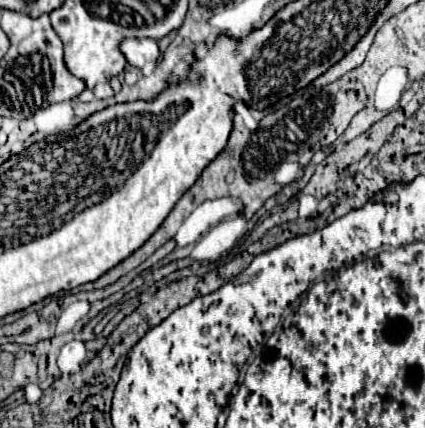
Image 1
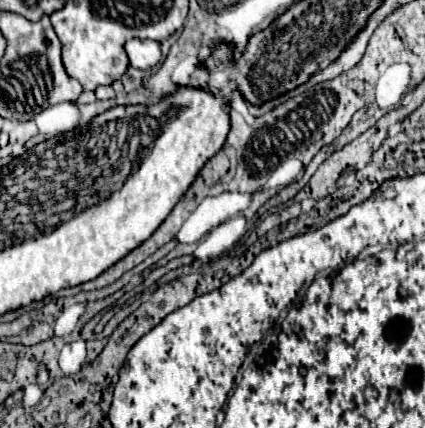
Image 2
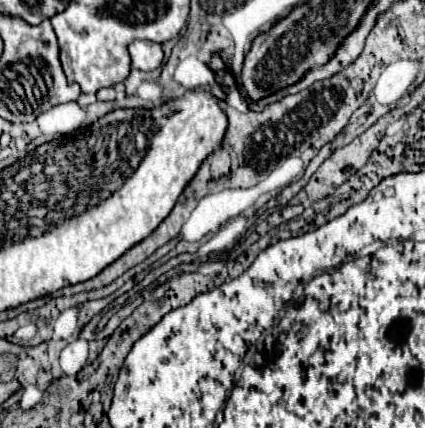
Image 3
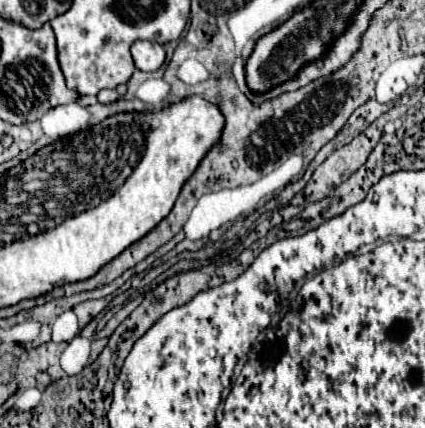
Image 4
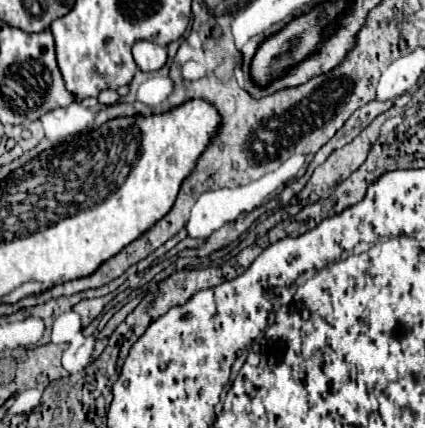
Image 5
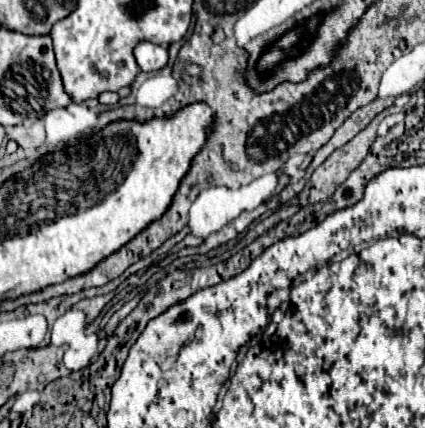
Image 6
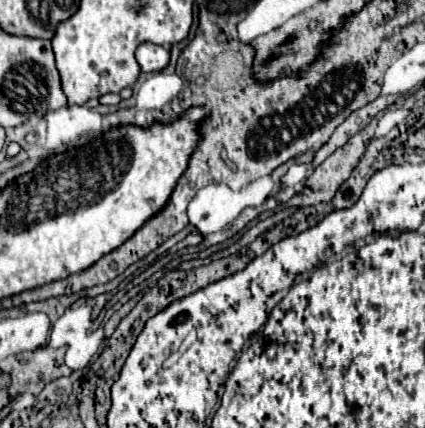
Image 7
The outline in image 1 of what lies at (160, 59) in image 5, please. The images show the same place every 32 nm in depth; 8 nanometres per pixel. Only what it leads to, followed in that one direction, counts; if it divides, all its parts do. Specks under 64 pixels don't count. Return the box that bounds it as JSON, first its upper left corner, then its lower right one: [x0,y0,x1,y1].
[120,38,160,68]

